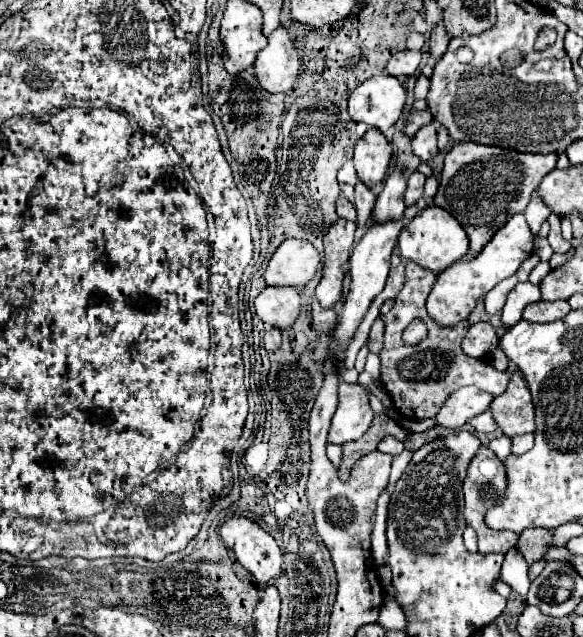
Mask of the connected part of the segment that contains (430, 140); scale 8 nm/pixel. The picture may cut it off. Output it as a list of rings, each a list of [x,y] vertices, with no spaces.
[[[427,124],[423,126],[415,136],[413,136],[413,152],[415,156],[419,156],[423,162],[435,158],[439,154],[437,150],[437,134],[435,134],[435,126]]]

